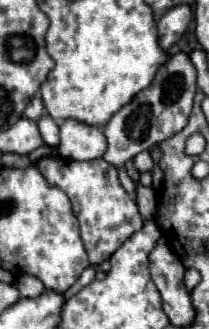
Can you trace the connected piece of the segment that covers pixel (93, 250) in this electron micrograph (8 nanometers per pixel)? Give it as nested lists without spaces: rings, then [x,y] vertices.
[[[45,157],[37,161],[37,167],[51,185],[61,187],[71,199],[73,213],[77,215],[81,225],[81,239],[93,265],[107,261],[133,233],[137,233],[143,227],[143,217],[139,215],[135,201],[121,187],[117,169],[107,161],[93,159],[77,163],[65,161],[63,157]]]

